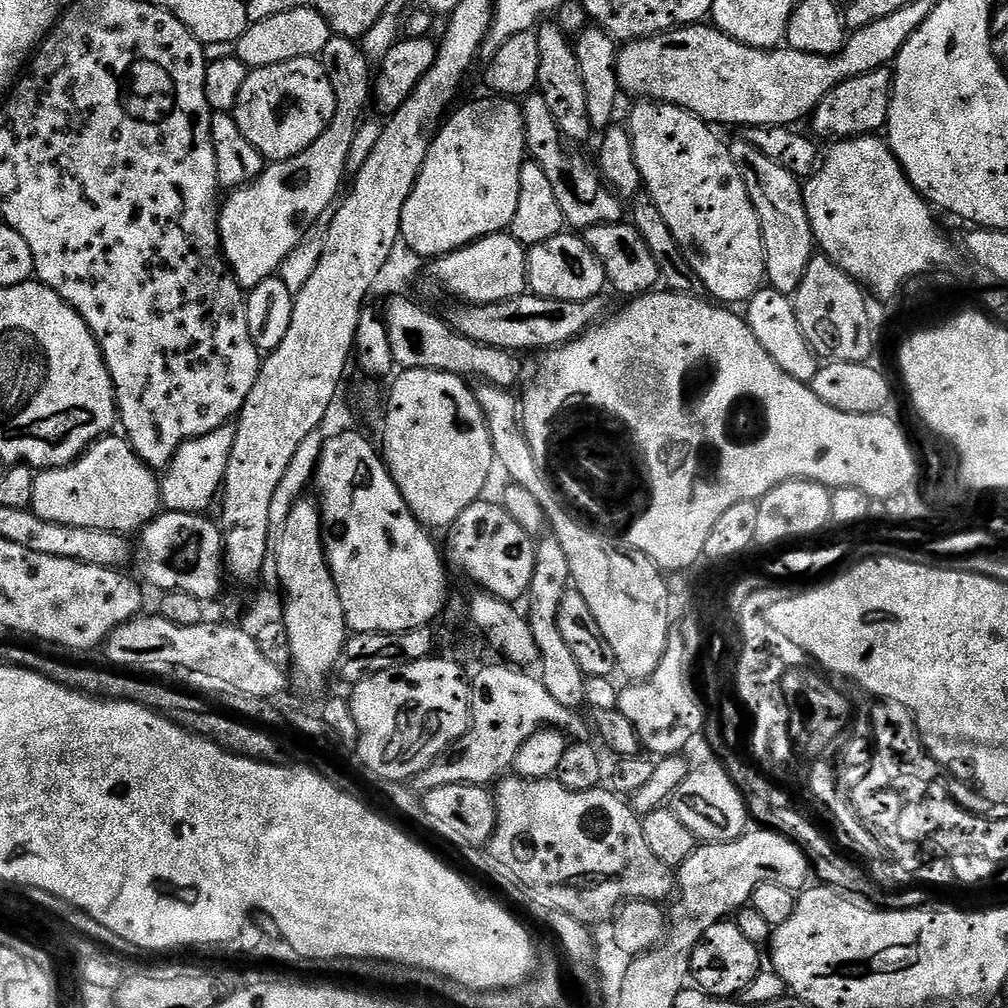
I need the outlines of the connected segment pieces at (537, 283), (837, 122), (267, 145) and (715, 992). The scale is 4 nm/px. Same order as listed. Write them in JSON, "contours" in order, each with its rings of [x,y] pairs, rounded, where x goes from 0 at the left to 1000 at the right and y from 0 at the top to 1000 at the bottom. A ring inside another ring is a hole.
{"contours":[[[[557,232],[523,247],[524,286],[527,293],[550,296],[558,300],[589,298],[601,286],[601,275],[597,260],[585,248],[578,236],[571,232]]],[[[872,67],[866,71],[851,73],[831,85],[827,85],[827,89],[823,89],[823,93],[819,93],[815,97],[815,101],[811,103],[806,110],[804,122],[806,122],[807,129],[813,135],[825,135],[824,137],[829,139],[840,139],[847,135],[872,132],[881,121],[881,110],[885,100],[885,76],[886,72],[881,67]]],[[[313,56],[292,58],[288,62],[276,62],[276,65],[251,67],[246,72],[240,85],[240,93],[236,93],[236,101],[232,108],[236,129],[267,160],[286,159],[290,155],[300,153],[323,129],[323,125],[331,117],[331,89],[327,86],[327,77],[323,77],[323,69]]],[[[725,912],[713,913],[704,923],[696,927],[696,931],[688,938],[687,943],[687,963],[686,971],[690,972],[689,979],[693,983],[700,985],[712,992],[726,992],[733,989],[744,974],[755,964],[754,956],[755,941]]]]}

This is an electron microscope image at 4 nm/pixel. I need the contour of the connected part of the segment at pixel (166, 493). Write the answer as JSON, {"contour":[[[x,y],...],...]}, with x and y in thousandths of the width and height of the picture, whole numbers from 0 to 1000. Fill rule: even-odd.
{"contour":[[[223,423],[203,433],[187,437],[175,447],[175,453],[159,476],[159,495],[166,507],[202,510],[213,496],[215,499],[222,482],[224,462],[232,446],[233,434],[233,424]]]}

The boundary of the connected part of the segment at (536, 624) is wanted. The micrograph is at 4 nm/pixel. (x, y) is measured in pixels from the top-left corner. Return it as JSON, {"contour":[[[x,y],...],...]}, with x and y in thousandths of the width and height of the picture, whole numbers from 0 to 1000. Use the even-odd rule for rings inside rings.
{"contour":[[[541,529],[533,539],[532,557],[530,558],[530,569],[524,582],[522,598],[522,612],[526,625],[529,626],[530,636],[533,637],[536,661],[535,672],[542,681],[542,685],[558,700],[573,704],[580,699],[580,669],[573,661],[572,654],[569,653],[565,641],[562,640],[562,635],[558,632],[557,623],[553,619],[553,607],[557,601],[557,595],[561,591],[566,578],[564,569],[563,548],[557,539],[555,533],[549,529]]]}

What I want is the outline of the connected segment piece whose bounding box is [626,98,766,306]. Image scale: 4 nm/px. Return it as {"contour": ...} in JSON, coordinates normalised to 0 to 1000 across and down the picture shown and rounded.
{"contour":[[[642,97],[628,103],[631,104],[621,118],[621,126],[629,145],[629,161],[633,161],[638,189],[653,204],[657,216],[661,216],[665,232],[669,232],[683,263],[698,282],[698,290],[707,299],[722,304],[737,303],[752,287],[759,285],[758,241],[752,212],[744,200],[740,181],[736,181],[736,173],[732,173],[732,165],[724,157],[722,143],[706,132],[709,131],[707,124],[680,107]]]}

